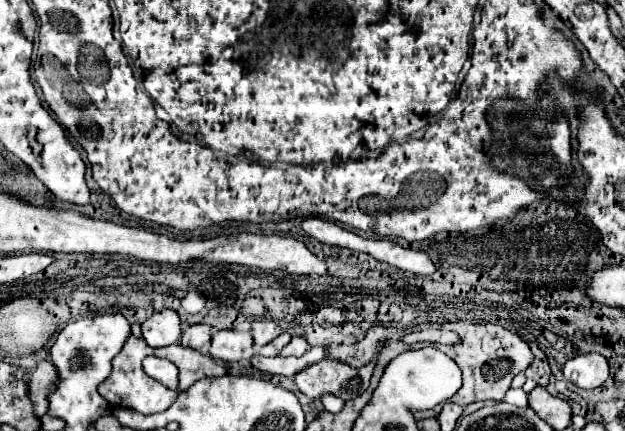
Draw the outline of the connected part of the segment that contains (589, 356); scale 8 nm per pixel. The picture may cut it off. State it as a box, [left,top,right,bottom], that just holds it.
[562,353,608,389]

